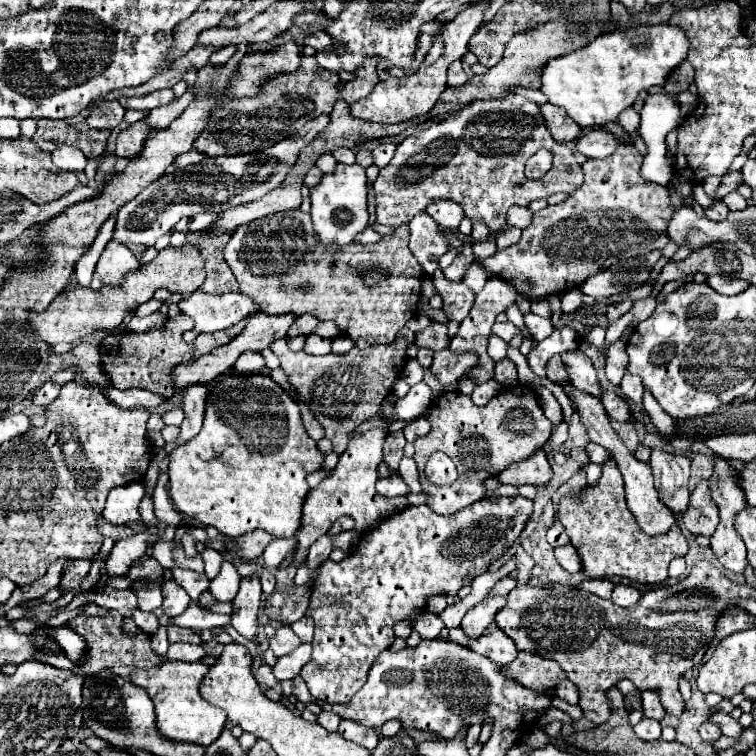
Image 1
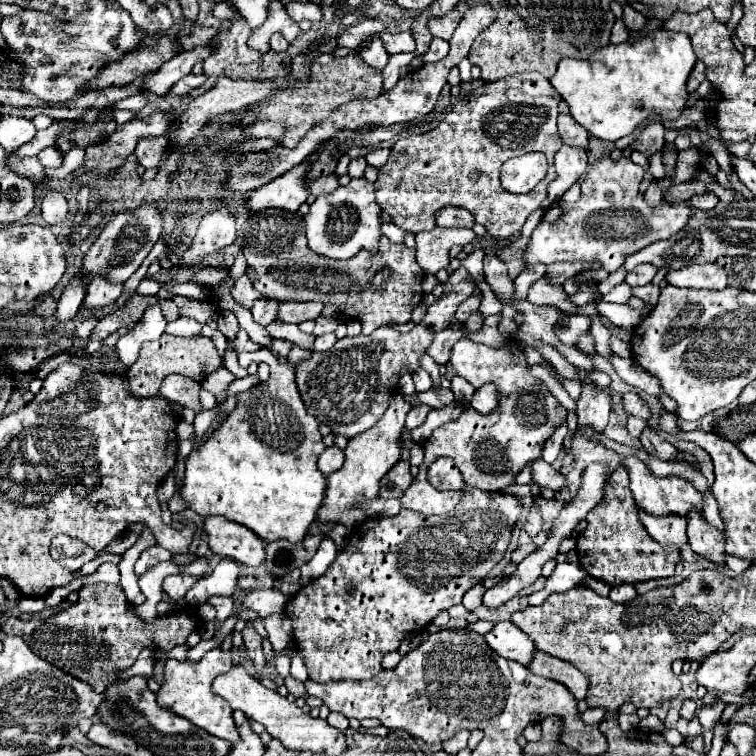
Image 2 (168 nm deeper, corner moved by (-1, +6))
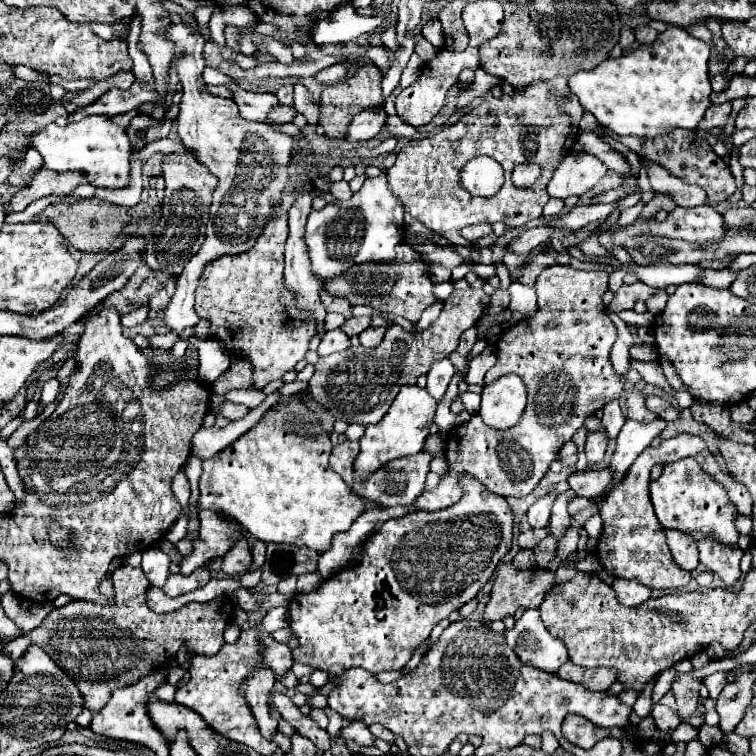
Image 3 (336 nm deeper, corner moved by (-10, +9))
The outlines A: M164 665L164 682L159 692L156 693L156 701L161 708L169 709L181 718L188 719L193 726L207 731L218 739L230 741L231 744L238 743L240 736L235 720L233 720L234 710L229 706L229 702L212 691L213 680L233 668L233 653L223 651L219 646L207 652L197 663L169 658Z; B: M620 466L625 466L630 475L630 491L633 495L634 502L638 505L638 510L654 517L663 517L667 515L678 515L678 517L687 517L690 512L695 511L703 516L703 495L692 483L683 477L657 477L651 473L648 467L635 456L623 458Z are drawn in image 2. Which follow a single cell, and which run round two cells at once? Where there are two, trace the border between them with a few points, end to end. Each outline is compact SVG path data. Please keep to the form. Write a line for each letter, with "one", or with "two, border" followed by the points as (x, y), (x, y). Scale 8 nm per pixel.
A: one
B: one

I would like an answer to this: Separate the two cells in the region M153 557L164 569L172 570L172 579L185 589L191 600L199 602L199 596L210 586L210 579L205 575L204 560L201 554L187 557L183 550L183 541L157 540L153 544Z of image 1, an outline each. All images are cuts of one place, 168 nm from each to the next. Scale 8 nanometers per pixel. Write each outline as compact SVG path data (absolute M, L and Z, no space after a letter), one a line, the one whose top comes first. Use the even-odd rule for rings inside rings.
M176 538L172 540L157 540L153 544L153 557L164 569L183 568L202 573L204 571L204 560L201 554L195 557L187 557L183 550L183 541Z
M173 568L172 579L176 581L176 584L182 586L191 600L195 602L199 602L200 594L206 591L211 583L204 572L197 573L197 571L183 568Z

